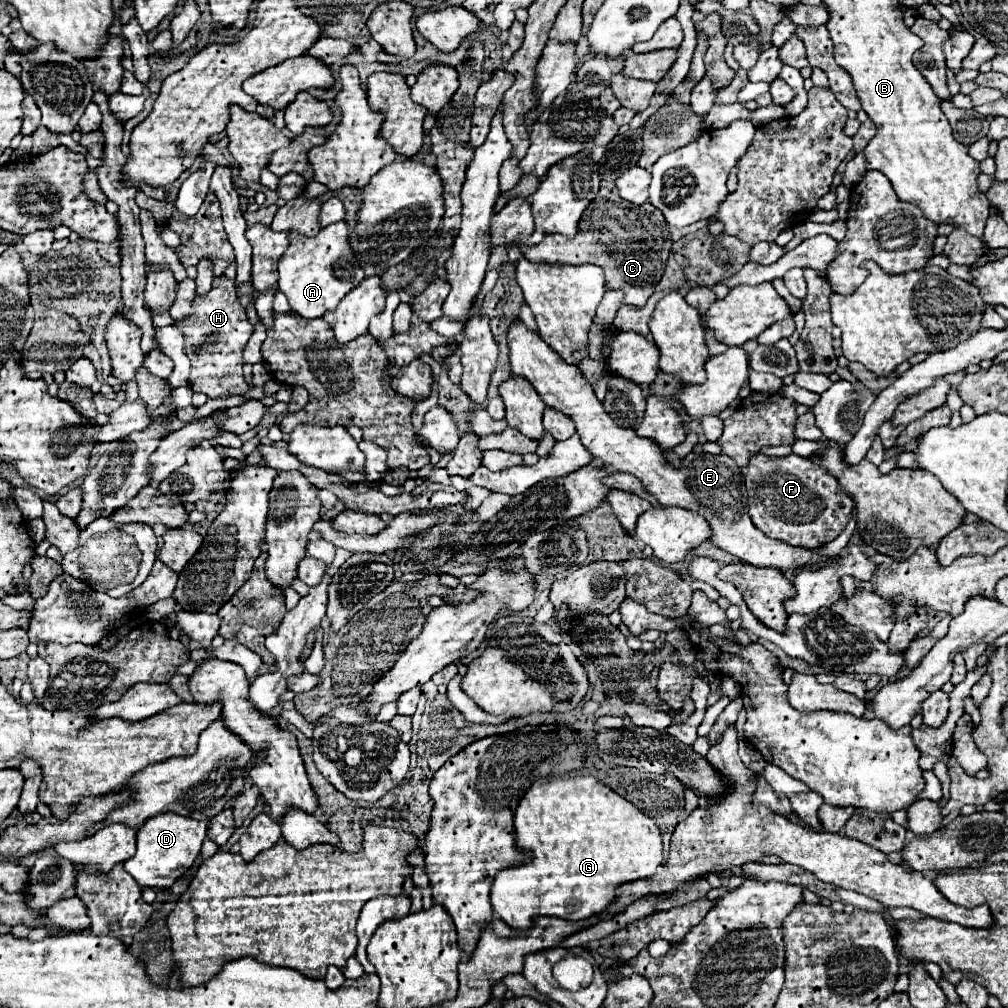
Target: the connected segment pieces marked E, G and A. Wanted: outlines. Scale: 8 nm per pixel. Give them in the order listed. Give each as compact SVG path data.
M514 320L514 324L508 328L508 348L512 372L516 376L528 378L548 406L562 410L574 420L584 448L594 458L600 458L604 462L604 468L610 468L610 472L634 474L662 506L680 506L690 512L702 514L702 518L712 528L712 538L708 540L710 544L726 550L746 564L772 566L780 570L794 570L830 560L820 556L822 546L794 548L784 540L768 538L752 524L746 508L744 474L728 456L690 452L690 456L686 456L686 460L682 460L678 468L670 468L670 464L666 464L666 450L654 444L654 440L650 438L640 438L632 428L614 424L578 366L566 364L562 356L558 356L558 352L554 352L546 342L540 340L538 332L528 330L522 320Z
M594 776L576 778L554 778L550 782L534 782L530 792L520 800L516 814L516 844L522 850L532 852L532 860L520 864L518 868L504 868L492 882L490 902L494 912L516 930L526 930L534 926L534 916L556 916L564 920L584 920L600 914L614 902L614 892L618 886L650 878L656 868L664 862L662 840L658 826L642 814L634 804L618 796L606 784L598 782Z
M344 220L324 226L318 232L318 236L314 236L314 238L298 236L298 232L292 232L290 244L288 244L286 252L282 254L282 258L278 260L278 274L280 274L278 288L286 294L292 312L298 316L304 316L304 318L322 318L326 310L334 310L338 306L338 302L366 278L358 260L354 258L350 246L348 246L348 224Z

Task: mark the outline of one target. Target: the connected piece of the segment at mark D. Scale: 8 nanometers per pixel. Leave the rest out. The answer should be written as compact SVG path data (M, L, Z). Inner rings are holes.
M164 812L148 818L138 828L138 848L136 854L124 862L124 868L140 886L150 888L170 888L196 860L200 854L202 840L206 838L208 820L194 820L186 816L178 816L174 812Z

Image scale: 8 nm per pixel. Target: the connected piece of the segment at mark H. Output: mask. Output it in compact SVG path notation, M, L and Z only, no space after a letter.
M216 276L208 294L194 298L194 312L186 320L178 320L176 326L184 334L184 352L192 362L190 386L194 392L204 392L208 398L224 398L234 394L246 394L250 386L242 376L242 350L254 332L246 316L246 308L238 304L234 280Z

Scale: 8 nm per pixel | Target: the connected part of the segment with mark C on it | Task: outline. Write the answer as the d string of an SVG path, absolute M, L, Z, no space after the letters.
M616 190L610 192L606 198L596 198L590 208L584 212L580 224L578 224L578 236L568 238L562 234L550 234L544 236L544 240L536 246L518 244L524 258L530 262L542 262L542 264L598 264L604 268L606 286L610 290L622 288L626 292L626 298L632 306L646 304L646 300L652 296L656 284L660 282L668 256L672 252L672 238L668 224L650 202L646 204L626 204L618 196Z

